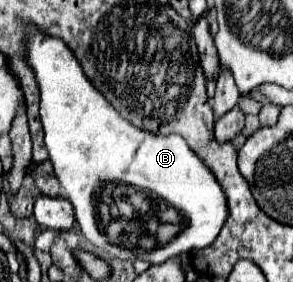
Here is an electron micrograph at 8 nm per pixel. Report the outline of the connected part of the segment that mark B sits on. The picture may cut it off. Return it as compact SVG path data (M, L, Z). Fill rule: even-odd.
M30 21L20 25L24 29L24 59L40 89L40 121L48 159L64 197L74 207L82 235L110 257L132 261L132 245L118 245L118 233L112 233L112 229L120 227L122 233L122 227L128 227L128 223L140 223L142 215L152 211L154 199L162 199L178 211L180 231L162 247L152 251L136 249L134 257L156 265L180 253L208 247L220 233L228 213L220 185L190 151L188 143L180 135L156 137L134 127L90 83L62 39L44 35ZM118 203L124 203L124 207L118 209Z

